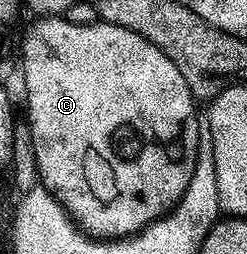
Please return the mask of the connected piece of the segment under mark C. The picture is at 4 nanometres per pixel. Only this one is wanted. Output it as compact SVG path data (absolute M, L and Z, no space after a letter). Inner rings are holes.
M64 17L37 18L35 22L36 24L29 29L28 36L24 39L22 60L25 65L28 90L26 122L32 128L32 144L34 157L38 161L40 183L55 195L73 220L91 236L119 238L135 235L137 231L151 225L155 219L167 215L186 193L190 185L190 177L194 177L200 132L200 119L198 114L196 115L197 100L193 98L190 86L186 85L185 78L170 57L145 37L140 37L130 29L103 21L90 25L74 25Z

